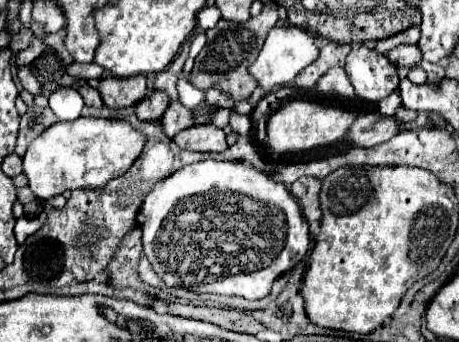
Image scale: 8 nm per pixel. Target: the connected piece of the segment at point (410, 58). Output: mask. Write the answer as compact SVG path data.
M396 46L394 50L388 52L388 58L398 68L412 68L422 60L422 54L418 46Z

